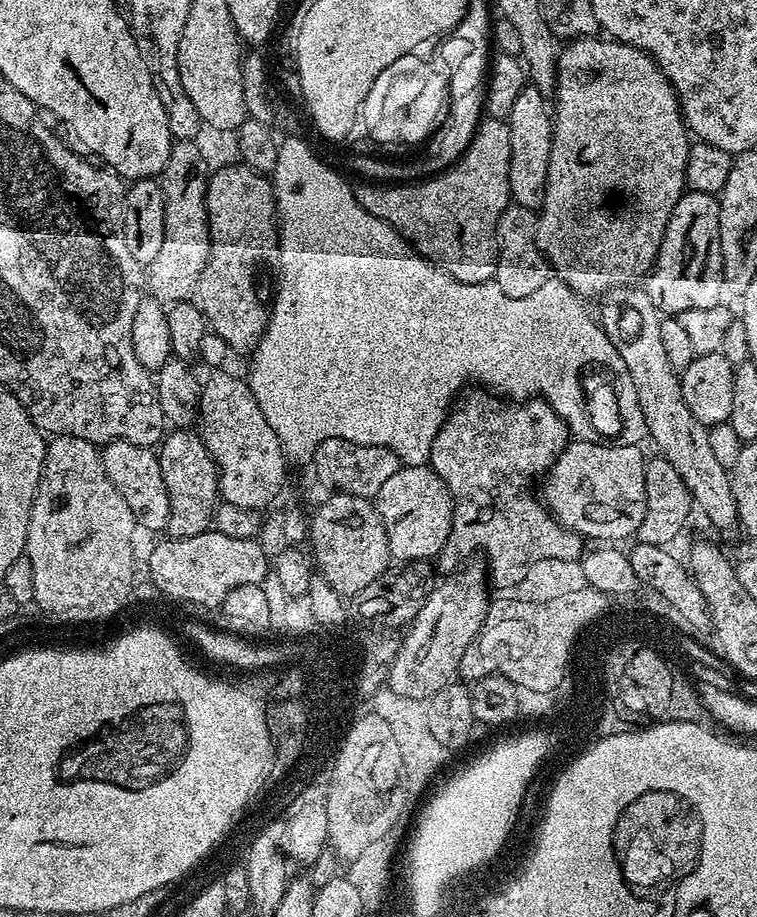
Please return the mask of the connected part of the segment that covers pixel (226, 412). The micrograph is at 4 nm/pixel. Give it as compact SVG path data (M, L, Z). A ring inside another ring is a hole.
M212 370L207 373L206 379L203 381L200 390L200 411L198 413L198 424L202 429L202 435L204 438L204 445L210 450L210 454L214 458L216 463L216 472L220 475L220 495L219 499L225 504L233 504L234 506L242 506L242 510L250 510L257 514L263 513L263 508L268 508L276 500L276 495L284 488L284 460L286 461L286 453L282 445L280 445L280 439L278 434L274 434L274 430L270 430L270 422L266 422L266 414L262 414L262 410L258 406L258 402L254 398L254 394L250 390L247 379L235 376L234 373L228 372L229 370Z

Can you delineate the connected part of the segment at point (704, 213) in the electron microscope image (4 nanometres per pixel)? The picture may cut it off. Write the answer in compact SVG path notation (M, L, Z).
M685 191L674 206L666 222L664 237L656 255L656 263L646 277L646 291L650 302L665 317L676 318L686 310L706 310L721 303L725 295L724 271L722 270L722 246L720 245L720 202L711 192Z

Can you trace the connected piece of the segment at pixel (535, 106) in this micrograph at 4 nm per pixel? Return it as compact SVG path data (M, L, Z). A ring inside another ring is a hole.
M525 86L522 94L518 94L514 102L514 110L508 115L510 130L510 190L511 203L521 204L533 210L539 210L544 204L546 194L546 174L550 166L550 150L552 149L552 125L554 123L550 104L545 93Z

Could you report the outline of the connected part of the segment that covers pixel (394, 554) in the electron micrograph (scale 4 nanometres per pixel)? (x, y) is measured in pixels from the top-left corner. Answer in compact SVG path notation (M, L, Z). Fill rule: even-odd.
M402 466L390 478L386 478L382 490L374 497L374 507L386 532L388 555L393 561L403 562L431 561L439 557L440 551L446 546L446 538L452 525L452 495L447 486L428 466Z

